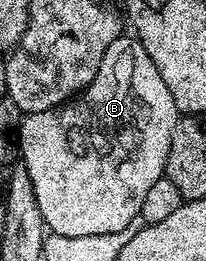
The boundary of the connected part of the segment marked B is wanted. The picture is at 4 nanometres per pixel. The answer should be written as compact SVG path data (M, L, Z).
M136 36L117 38L115 44L111 44L111 48L107 48L107 52L103 52L103 64L99 64L99 72L95 76L95 80L91 80L89 87L72 100L62 102L53 110L24 115L17 131L19 158L20 161L25 161L22 162L23 168L31 176L31 184L35 188L35 200L39 204L39 212L43 216L46 227L54 234L72 238L75 236L103 236L129 230L134 225L132 222L138 221L147 191L153 187L155 180L165 177L167 152L171 148L171 136L175 132L178 117L177 105L167 84L163 84L163 76L159 76L159 68L155 68L151 56L147 56L147 48L143 48L143 44Z

